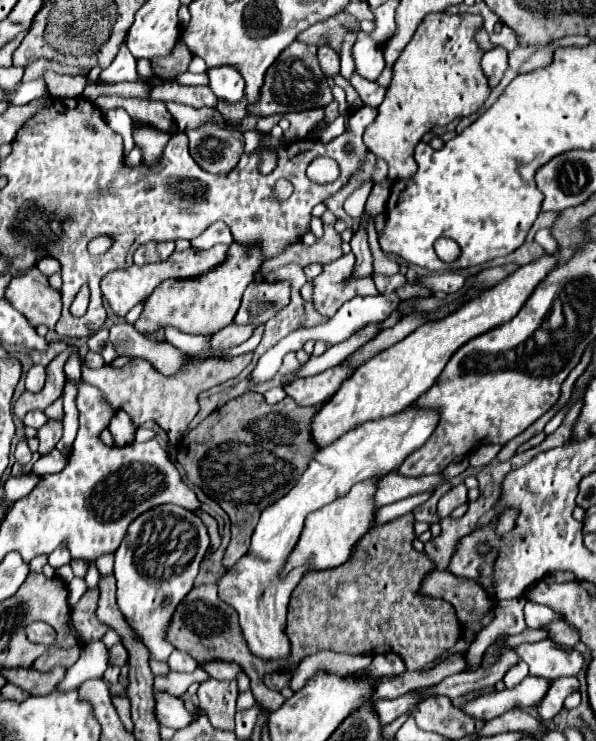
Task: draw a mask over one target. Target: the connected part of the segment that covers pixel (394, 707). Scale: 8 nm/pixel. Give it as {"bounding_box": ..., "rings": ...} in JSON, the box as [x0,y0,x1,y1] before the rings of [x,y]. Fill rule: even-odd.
{"bounding_box":[372,691,420,725],"rings":[[[412,691],[412,693],[406,693],[406,695],[398,697],[398,699],[380,699],[380,697],[378,697],[378,699],[372,703],[372,709],[374,709],[374,713],[378,715],[380,725],[388,725],[388,723],[392,723],[396,717],[404,715],[410,705],[416,705],[416,703],[418,703],[418,695],[420,695],[420,693]]]}

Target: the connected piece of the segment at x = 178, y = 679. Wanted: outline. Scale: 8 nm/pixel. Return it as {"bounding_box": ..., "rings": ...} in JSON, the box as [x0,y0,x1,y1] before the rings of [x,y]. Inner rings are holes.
{"bounding_box":[154,667,208,697],"rings":[[[202,667],[192,673],[168,673],[168,677],[154,677],[154,691],[166,691],[174,697],[182,697],[190,683],[200,683],[204,679],[208,679],[208,673]]]}

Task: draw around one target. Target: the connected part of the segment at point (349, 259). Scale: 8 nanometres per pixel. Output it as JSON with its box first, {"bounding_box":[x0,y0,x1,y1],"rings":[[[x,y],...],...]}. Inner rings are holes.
{"bounding_box":[312,255,378,317],"rings":[[[342,255],[340,259],[324,265],[324,271],[312,281],[312,301],[314,309],[332,317],[344,299],[352,299],[356,295],[378,295],[372,277],[354,277],[354,255]]]}

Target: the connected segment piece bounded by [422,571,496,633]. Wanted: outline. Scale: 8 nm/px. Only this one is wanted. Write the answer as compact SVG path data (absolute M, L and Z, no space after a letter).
M432 571L424 579L422 593L452 603L462 627L474 633L494 619L496 601L488 601L486 591L472 579L456 577L446 571Z

